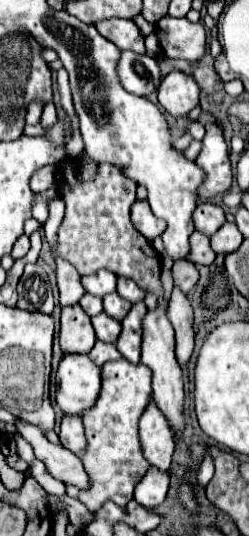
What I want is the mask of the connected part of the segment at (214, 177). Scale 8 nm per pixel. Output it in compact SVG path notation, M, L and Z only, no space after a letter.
M207 122L205 130L207 134L203 138L203 148L195 160L195 164L205 172L205 178L197 188L201 200L223 194L231 186L231 162L223 128L219 124Z

